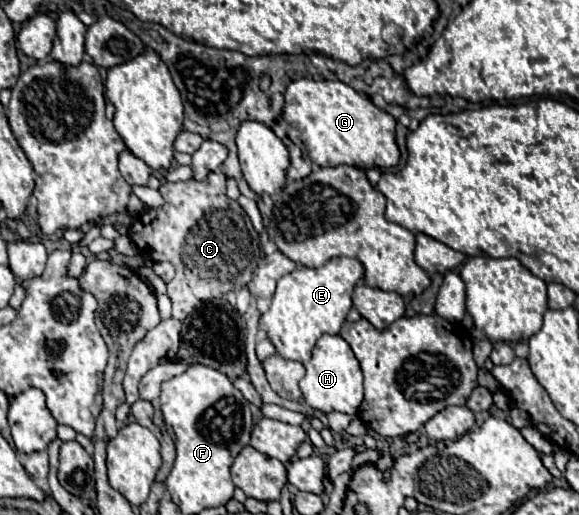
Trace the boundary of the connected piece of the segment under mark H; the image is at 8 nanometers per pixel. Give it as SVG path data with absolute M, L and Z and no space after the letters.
M322 335L312 351L312 359L304 367L306 367L306 375L300 381L300 389L306 403L312 409L318 409L324 413L338 411L348 415L354 415L358 411L364 399L362 371L350 345L340 335Z

